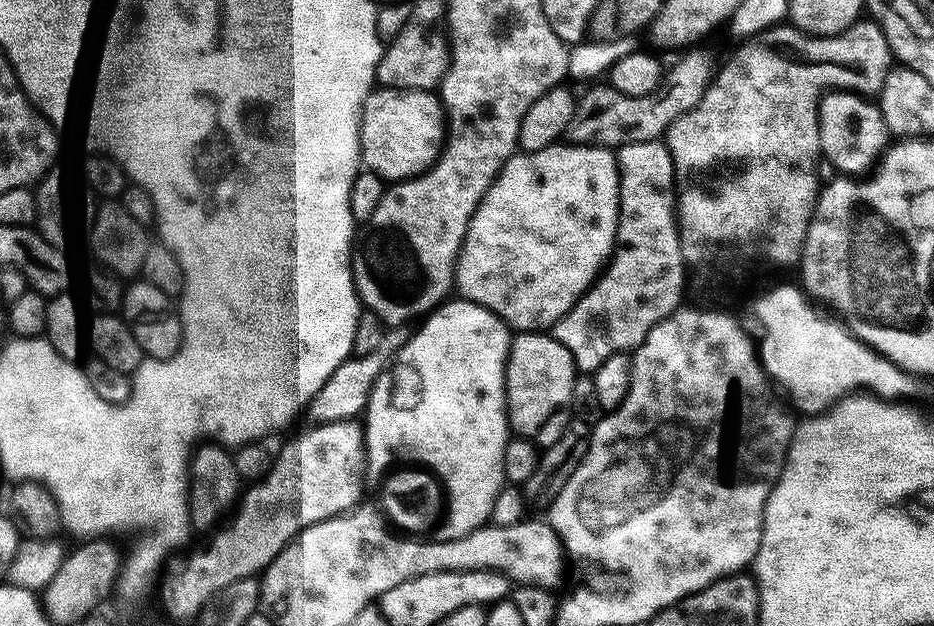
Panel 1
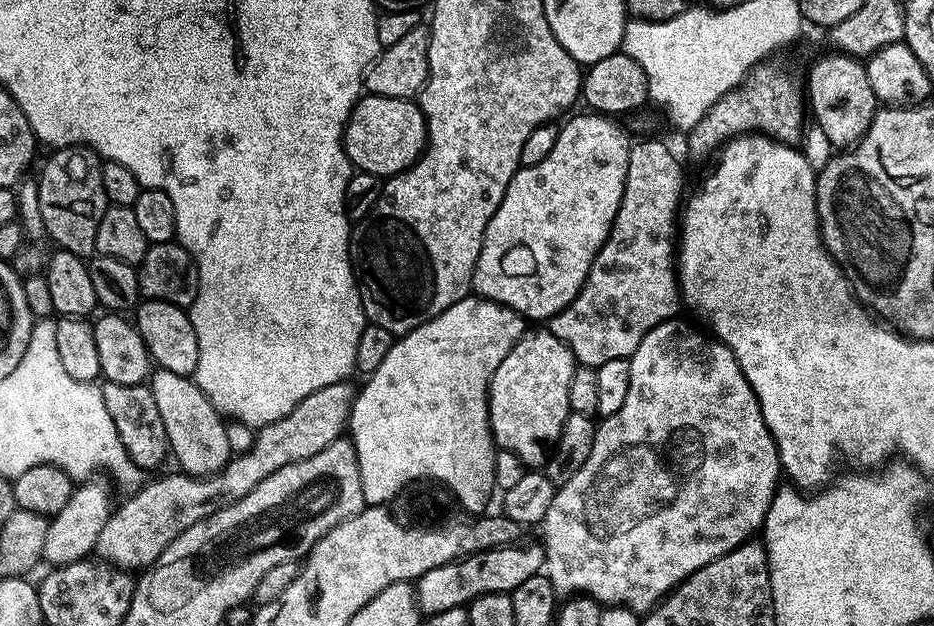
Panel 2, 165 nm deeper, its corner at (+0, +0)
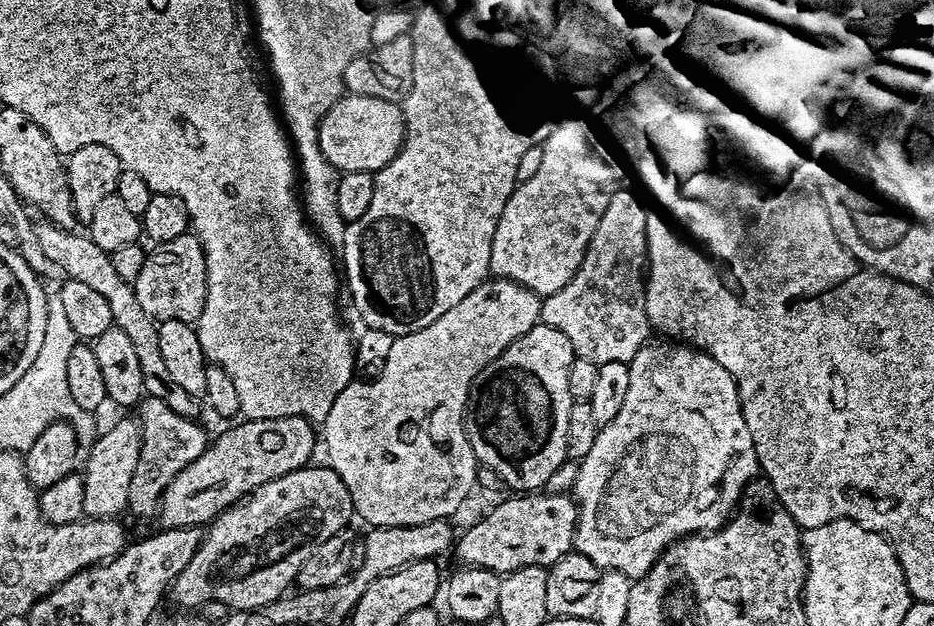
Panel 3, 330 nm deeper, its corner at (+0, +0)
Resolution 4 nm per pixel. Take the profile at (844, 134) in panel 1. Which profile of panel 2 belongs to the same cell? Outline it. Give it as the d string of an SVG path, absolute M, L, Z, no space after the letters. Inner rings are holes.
M828 50L808 68L806 104L815 127L830 138L833 149L847 150L857 144L866 134L870 122L876 117L878 101L874 90L870 90L870 78L866 78L864 64L846 52Z

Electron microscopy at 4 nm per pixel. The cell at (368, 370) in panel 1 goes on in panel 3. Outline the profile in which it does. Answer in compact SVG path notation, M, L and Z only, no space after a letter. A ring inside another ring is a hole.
M299 412L273 420L245 419L235 428L216 435L220 436L214 437L205 448L199 447L186 470L179 472L174 482L166 486L158 509L161 529L185 528L193 534L199 533L226 505L234 502L234 498L242 498L246 490L268 478L278 478L278 474L317 463L324 430L313 415Z

